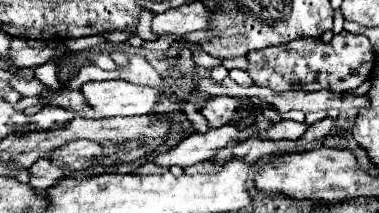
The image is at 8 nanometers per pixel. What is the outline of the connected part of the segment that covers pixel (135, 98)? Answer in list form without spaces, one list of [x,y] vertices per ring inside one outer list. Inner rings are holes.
[[[90,81],[82,85],[80,93],[100,117],[144,115],[162,95],[152,87],[140,87],[128,81]]]

